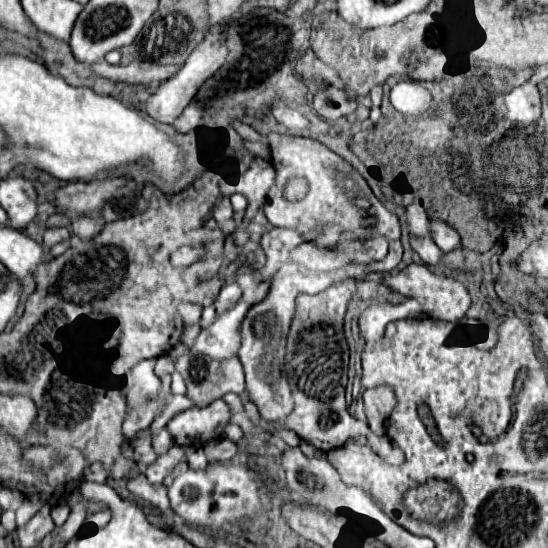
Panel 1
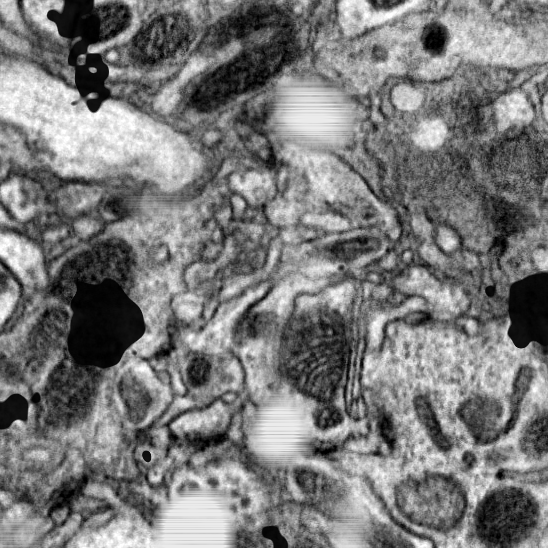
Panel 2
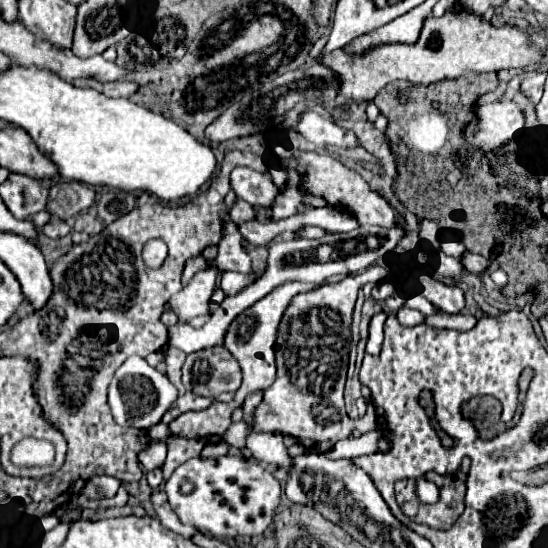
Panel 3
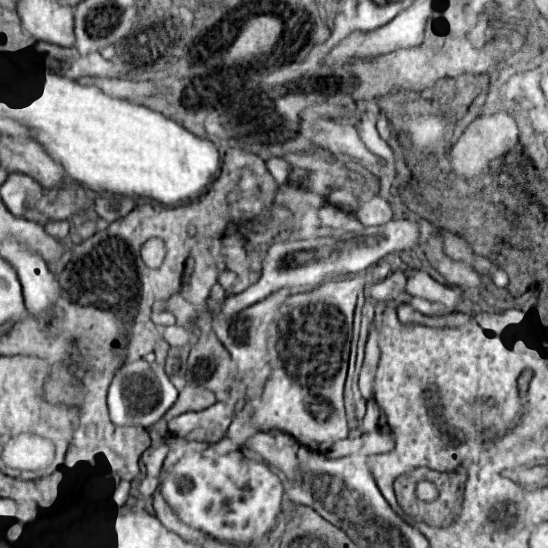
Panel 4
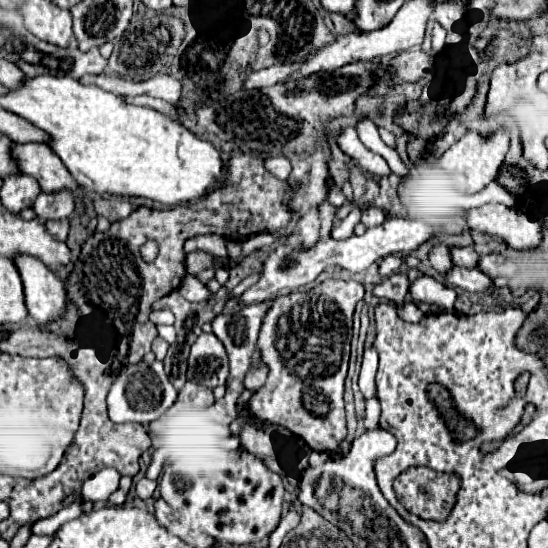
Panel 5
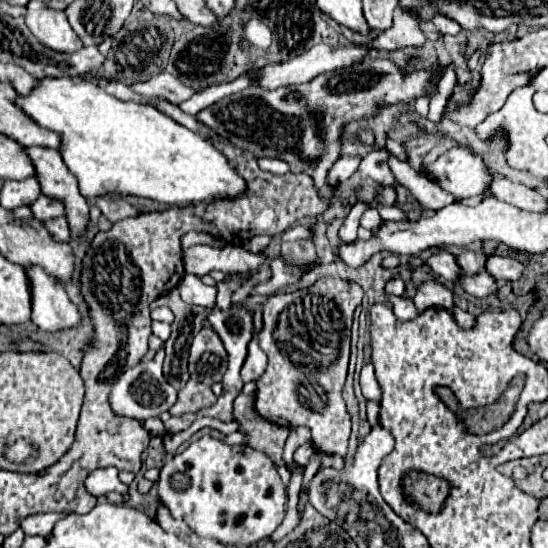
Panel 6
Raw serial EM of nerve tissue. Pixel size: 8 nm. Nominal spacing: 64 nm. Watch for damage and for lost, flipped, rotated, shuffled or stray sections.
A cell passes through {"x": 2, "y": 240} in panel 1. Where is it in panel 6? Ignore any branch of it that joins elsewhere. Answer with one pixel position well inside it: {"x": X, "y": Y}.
{"x": 52, "y": 308}

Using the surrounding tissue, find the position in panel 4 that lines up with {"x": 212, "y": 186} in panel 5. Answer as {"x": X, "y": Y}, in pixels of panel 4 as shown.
{"x": 212, "y": 186}

